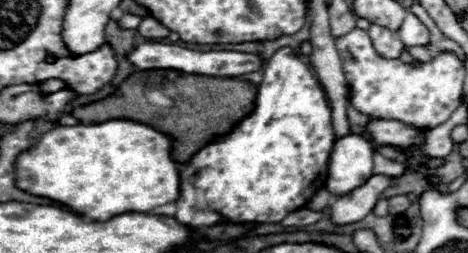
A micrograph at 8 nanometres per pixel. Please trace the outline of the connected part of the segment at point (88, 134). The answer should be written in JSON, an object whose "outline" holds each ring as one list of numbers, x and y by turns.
{"outline":[[108,120,90,126,54,126,32,150,26,150,16,160,16,186,34,196,60,202,90,220,108,220,128,210,150,212,162,204,176,202,180,196,180,170,172,158,172,142,166,134,132,120]]}

